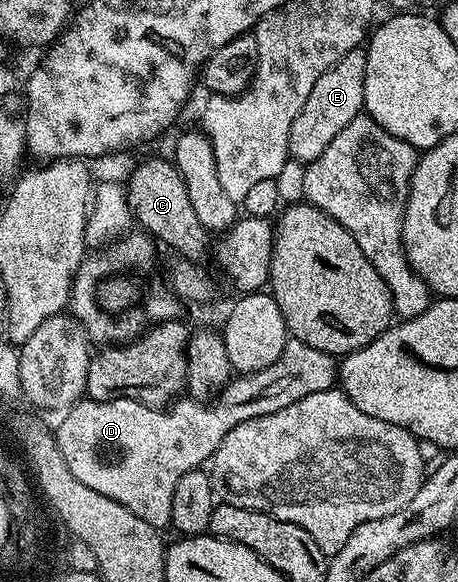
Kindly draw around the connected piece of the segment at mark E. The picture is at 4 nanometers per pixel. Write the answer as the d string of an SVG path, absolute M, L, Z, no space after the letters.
M359 49L344 53L336 65L329 67L312 85L312 93L308 93L308 101L304 101L304 109L296 113L296 121L292 121L292 129L288 137L290 146L290 159L296 161L299 159L302 165L311 163L324 149L328 149L332 137L348 125L364 111L364 73L366 72L366 52Z

